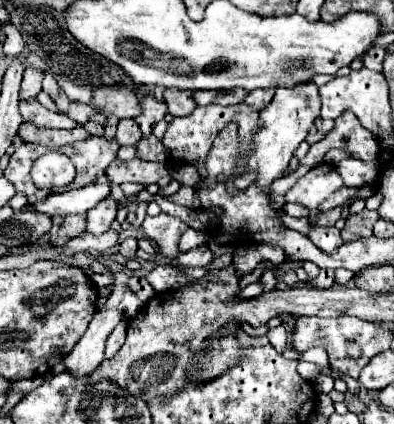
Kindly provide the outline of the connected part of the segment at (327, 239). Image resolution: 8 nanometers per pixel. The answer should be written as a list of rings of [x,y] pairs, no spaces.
[[[312,227],[308,237],[322,253],[336,253],[342,245],[342,237],[336,227]]]

